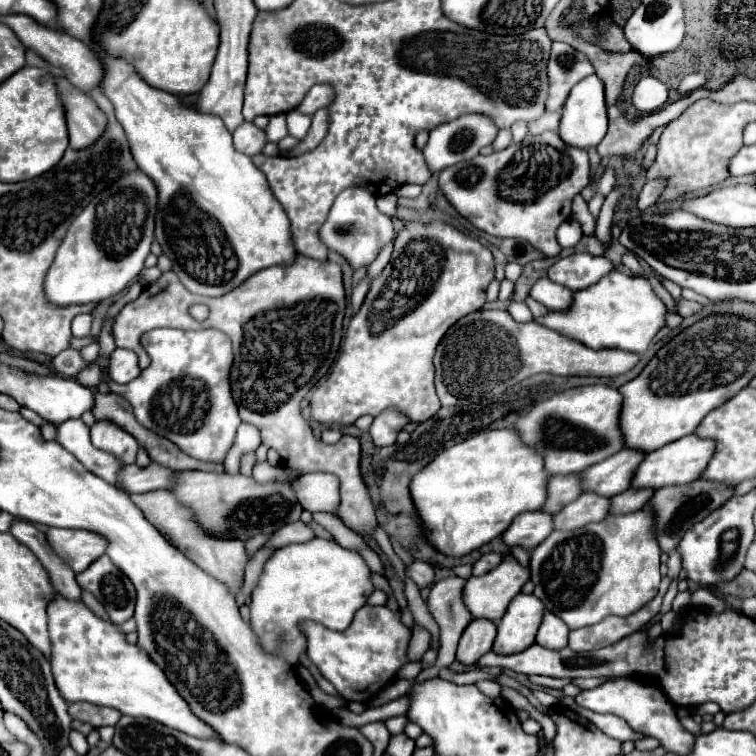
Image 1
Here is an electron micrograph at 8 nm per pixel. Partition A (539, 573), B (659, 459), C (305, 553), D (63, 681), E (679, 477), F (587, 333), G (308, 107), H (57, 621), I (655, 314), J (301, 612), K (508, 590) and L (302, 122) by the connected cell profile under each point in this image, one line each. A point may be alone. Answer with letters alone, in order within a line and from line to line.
A
B E
C J
D H
F I
G
K
L

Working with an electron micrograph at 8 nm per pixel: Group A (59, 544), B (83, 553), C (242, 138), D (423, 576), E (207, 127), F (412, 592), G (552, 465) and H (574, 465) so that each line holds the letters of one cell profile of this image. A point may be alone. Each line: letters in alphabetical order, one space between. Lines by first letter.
A B
C
D
E
F
G H

